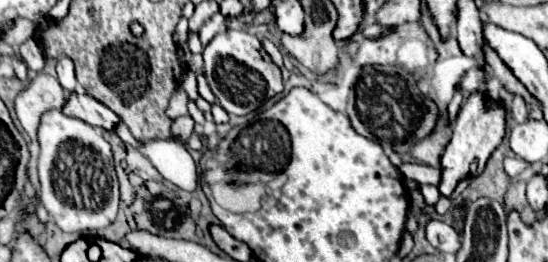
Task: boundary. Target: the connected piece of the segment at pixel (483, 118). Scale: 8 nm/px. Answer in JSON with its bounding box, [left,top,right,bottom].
[438,91,506,195]

